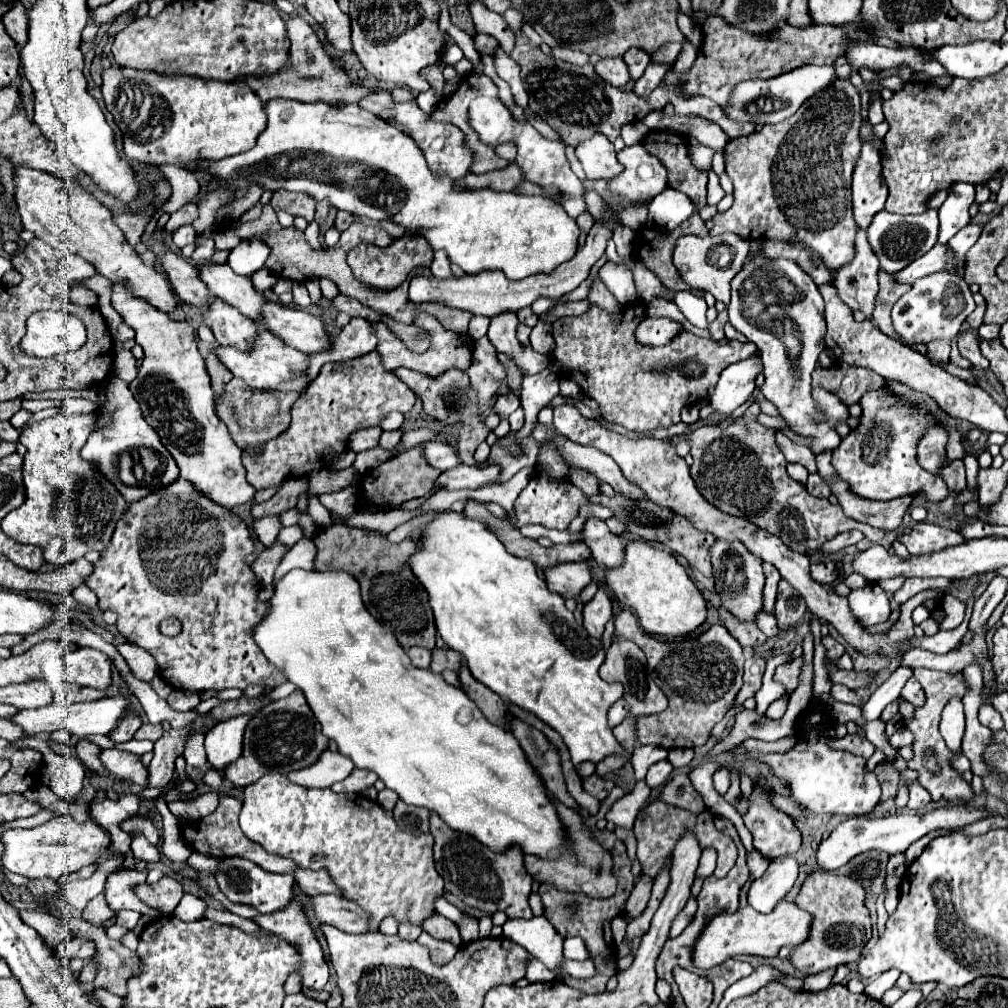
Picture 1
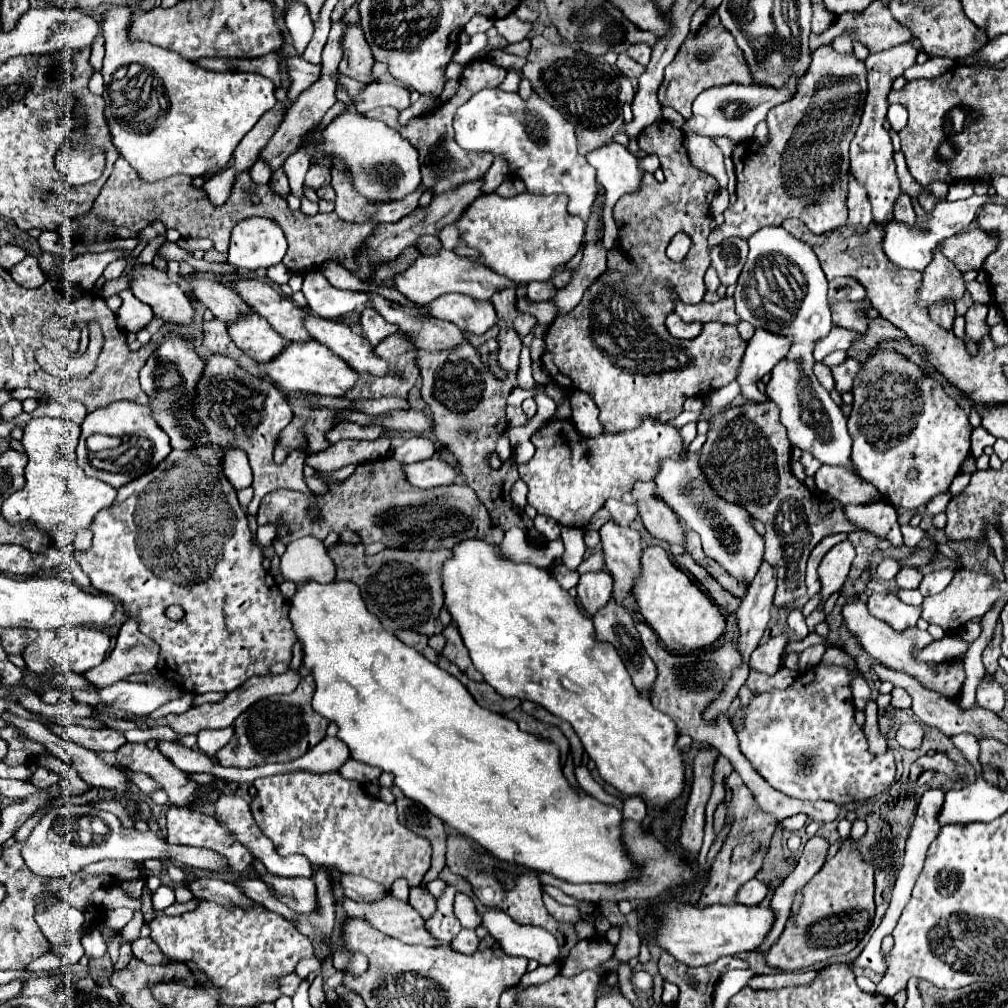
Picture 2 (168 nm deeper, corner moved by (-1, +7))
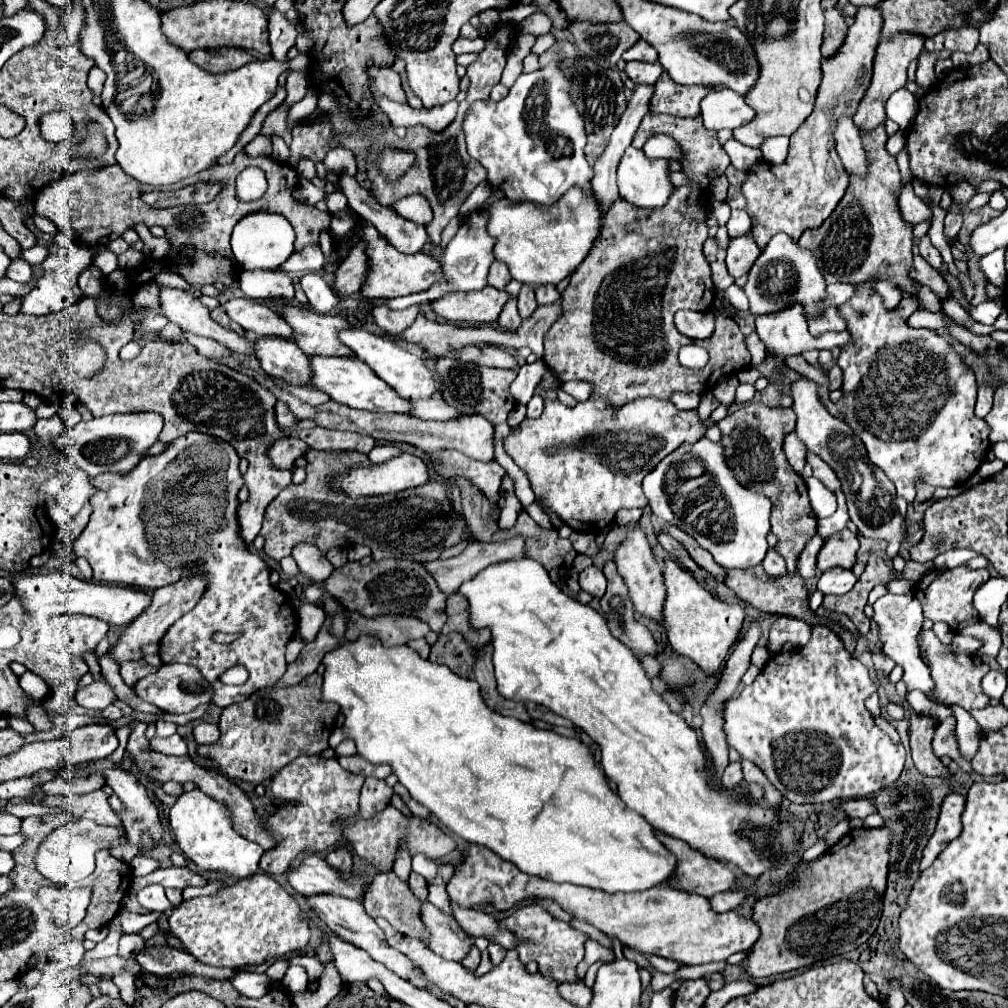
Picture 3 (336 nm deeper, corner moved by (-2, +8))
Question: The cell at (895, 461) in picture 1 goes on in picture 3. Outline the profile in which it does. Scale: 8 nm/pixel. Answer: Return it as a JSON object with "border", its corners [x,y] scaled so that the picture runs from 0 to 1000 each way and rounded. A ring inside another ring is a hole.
{"border":[[[865,281],[851,283],[849,293],[831,305],[847,334],[847,340],[835,344],[829,356],[837,368],[837,394],[831,398],[831,406],[859,441],[863,457],[889,481],[889,491],[905,499],[909,493],[909,475],[917,475],[927,483],[950,483],[968,469],[982,443],[980,422],[966,412],[970,388],[966,370],[954,360],[942,340],[923,326],[903,326],[899,316],[877,307],[875,297],[863,287]]]}

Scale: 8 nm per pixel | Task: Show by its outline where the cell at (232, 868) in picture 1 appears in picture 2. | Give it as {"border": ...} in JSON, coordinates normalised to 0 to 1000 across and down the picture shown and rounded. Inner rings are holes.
{"border":[[[251,853],[251,861],[259,867],[259,871],[265,875],[271,889],[281,893],[287,901],[293,905],[309,907],[314,905],[314,891],[313,891],[313,875],[307,871],[277,871],[269,869],[257,853]]]}

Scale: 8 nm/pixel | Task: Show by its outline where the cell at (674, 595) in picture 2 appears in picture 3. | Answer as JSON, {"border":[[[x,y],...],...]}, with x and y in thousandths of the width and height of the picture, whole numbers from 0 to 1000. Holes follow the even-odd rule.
{"border":[[[667,555],[659,557],[659,580],[661,580],[661,594],[657,612],[667,644],[690,656],[702,670],[708,670],[720,656],[726,640],[732,634],[738,616],[736,600],[732,598],[724,600],[710,594],[702,584],[698,584],[681,564],[677,564]]]}

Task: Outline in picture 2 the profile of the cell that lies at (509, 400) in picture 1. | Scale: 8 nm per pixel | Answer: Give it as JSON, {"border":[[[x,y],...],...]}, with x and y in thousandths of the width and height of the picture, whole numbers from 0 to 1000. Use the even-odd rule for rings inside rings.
{"border":[[[503,325],[503,329],[495,329],[495,361],[499,367],[509,371],[515,365],[515,349],[519,345],[515,331],[509,325]]]}

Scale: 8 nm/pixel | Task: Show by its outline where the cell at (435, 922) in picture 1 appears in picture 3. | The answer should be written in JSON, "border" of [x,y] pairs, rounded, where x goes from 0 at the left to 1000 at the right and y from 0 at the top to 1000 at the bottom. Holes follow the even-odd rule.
{"border":[[[407,866],[405,878],[407,878],[407,882],[409,882],[409,886],[411,886],[411,890],[413,890],[413,892],[423,894],[423,890],[425,890],[425,876],[423,876],[423,872],[421,872],[419,868]]]}

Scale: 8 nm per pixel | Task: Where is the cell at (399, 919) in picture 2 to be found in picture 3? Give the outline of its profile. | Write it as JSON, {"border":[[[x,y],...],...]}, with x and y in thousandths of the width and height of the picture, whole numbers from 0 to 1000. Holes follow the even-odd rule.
{"border":[[[421,894],[417,900],[417,912],[425,924],[425,932],[421,936],[433,947],[448,953],[458,953],[462,949],[470,932],[460,928],[450,910],[440,908],[437,902],[429,900],[429,896]]]}

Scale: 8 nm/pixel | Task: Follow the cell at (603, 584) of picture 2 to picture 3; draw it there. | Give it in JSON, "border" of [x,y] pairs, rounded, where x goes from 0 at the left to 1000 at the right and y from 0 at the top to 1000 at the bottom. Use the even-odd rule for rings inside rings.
{"border":[[[583,563],[583,564],[579,564],[577,568],[575,568],[575,584],[577,586],[581,586],[581,588],[585,588],[587,592],[597,592],[599,590],[599,586],[601,586],[601,572],[599,572],[599,568],[597,568],[597,564],[593,564],[593,563]]]}

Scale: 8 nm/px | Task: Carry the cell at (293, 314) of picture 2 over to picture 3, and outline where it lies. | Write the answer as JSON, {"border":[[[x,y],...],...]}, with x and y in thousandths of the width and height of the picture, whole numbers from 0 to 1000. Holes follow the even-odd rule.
{"border":[[[282,303],[278,314],[290,324],[290,336],[304,352],[349,352],[345,344],[333,336],[337,324],[347,324],[339,314],[317,313],[294,303]]]}

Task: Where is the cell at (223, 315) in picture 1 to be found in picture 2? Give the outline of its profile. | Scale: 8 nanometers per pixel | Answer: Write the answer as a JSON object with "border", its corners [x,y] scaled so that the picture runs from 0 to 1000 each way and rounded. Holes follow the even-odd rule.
{"border":[[[245,312],[227,321],[227,333],[243,351],[255,359],[271,357],[277,353],[281,343],[287,341],[287,337],[277,333],[277,329],[273,329],[269,321],[255,312]]]}

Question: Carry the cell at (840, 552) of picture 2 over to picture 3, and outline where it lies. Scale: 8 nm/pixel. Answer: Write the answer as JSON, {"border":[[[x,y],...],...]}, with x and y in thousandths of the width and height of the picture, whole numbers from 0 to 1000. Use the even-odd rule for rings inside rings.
{"border":[[[837,525],[819,535],[819,539],[812,551],[812,564],[813,566],[819,566],[823,563],[845,564],[845,561],[849,559],[849,547],[851,547],[849,531],[841,525]]]}

